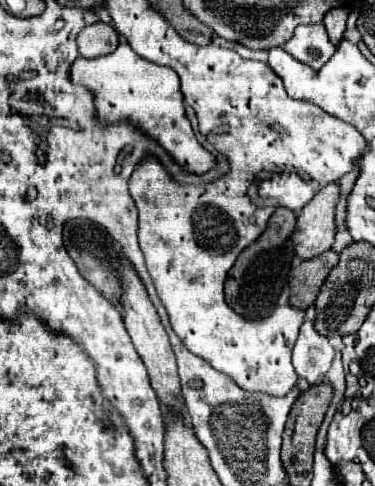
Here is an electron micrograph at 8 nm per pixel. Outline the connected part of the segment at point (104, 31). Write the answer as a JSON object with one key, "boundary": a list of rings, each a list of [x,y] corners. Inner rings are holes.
{"boundary":[[[95,22],[91,26],[85,26],[79,32],[77,44],[79,44],[81,56],[97,58],[97,56],[105,56],[105,54],[115,52],[115,48],[119,44],[119,34],[111,24]]]}

